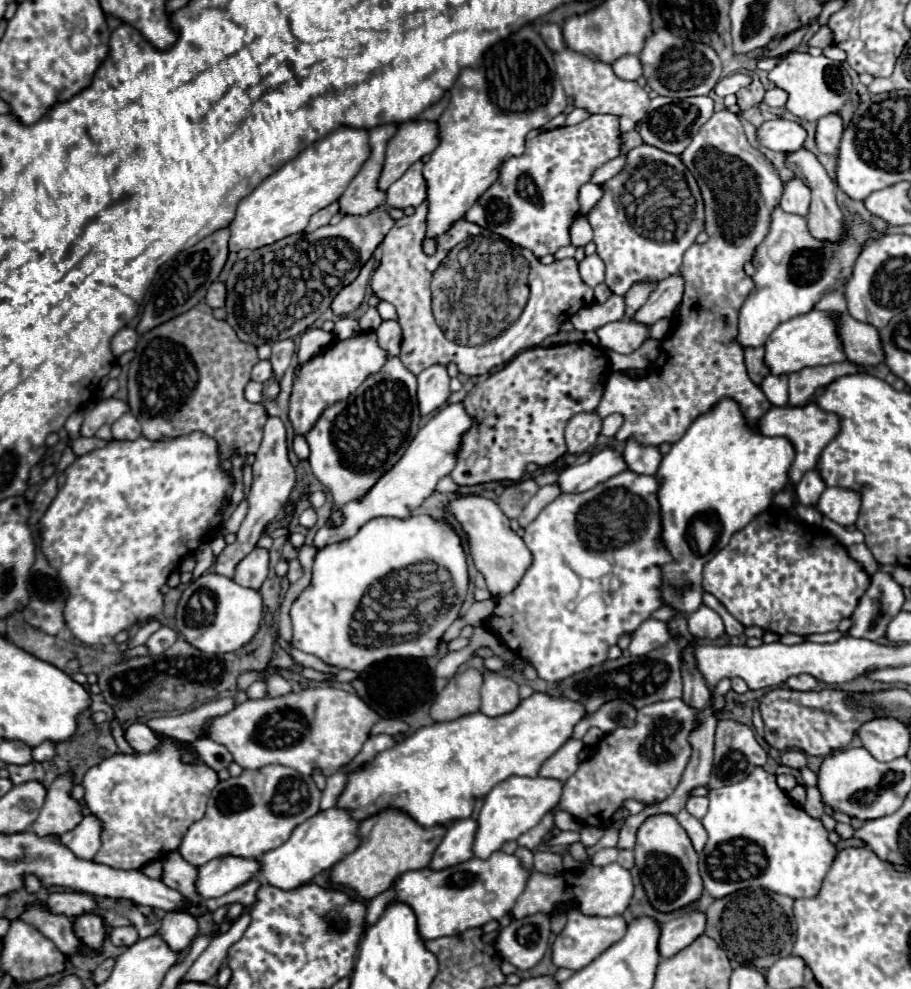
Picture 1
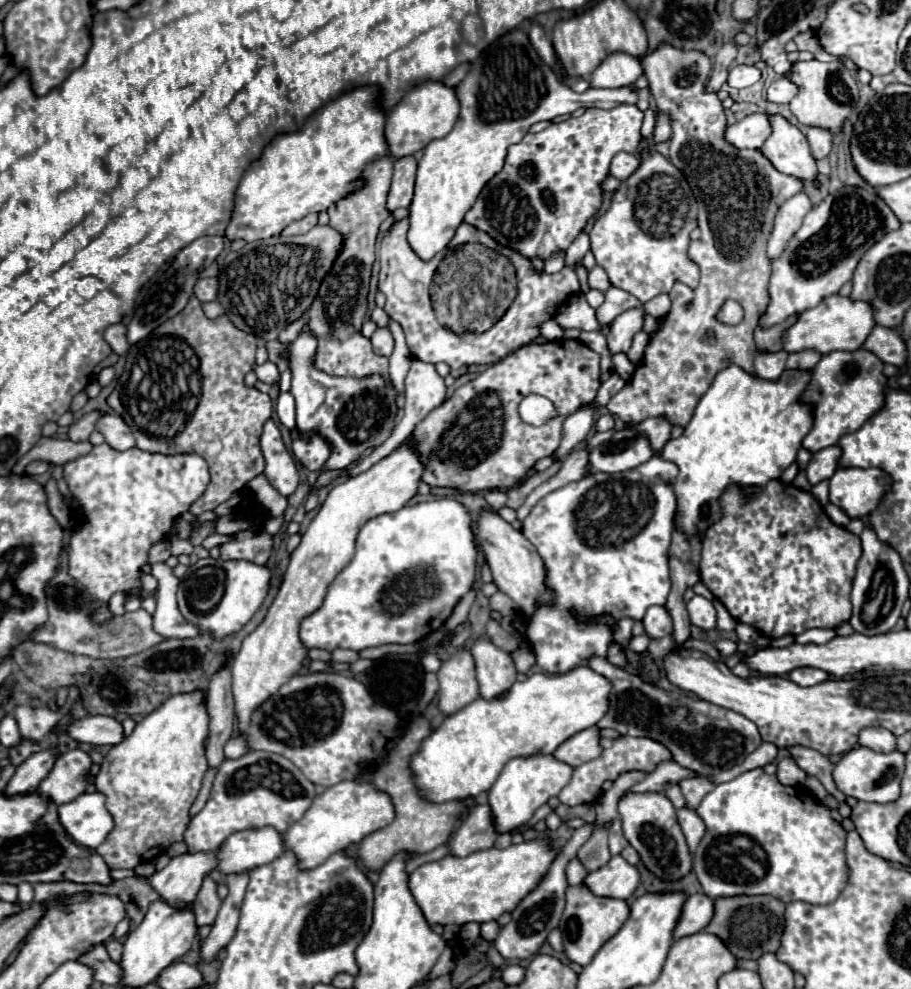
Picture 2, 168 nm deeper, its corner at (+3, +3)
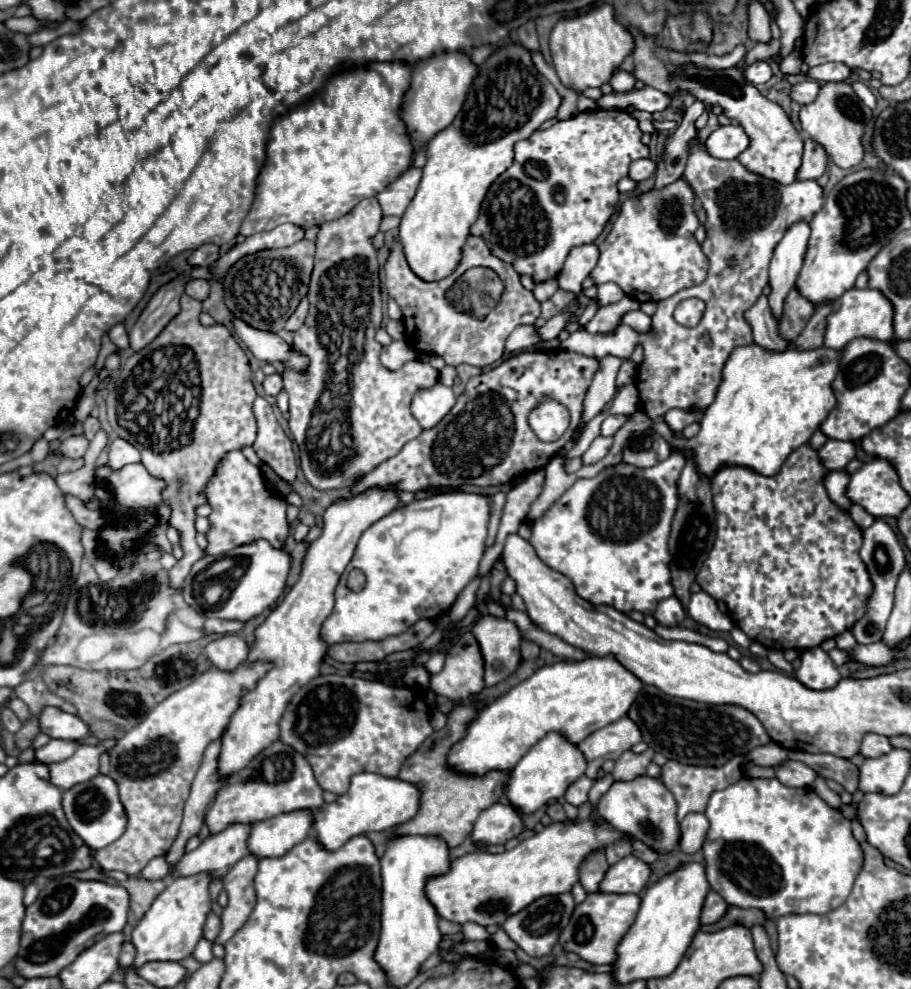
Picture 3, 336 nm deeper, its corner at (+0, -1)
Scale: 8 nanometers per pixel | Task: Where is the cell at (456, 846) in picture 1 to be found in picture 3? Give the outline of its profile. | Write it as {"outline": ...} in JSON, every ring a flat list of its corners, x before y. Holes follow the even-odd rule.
{"outline":[[492,804,486,808,472,830,472,840,484,844,506,844,510,838,518,838,524,830,522,814,510,804]]}

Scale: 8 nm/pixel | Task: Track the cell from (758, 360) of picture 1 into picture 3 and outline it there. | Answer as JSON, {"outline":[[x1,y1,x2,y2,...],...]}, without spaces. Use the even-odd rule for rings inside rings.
{"outline":[[796,288,790,290,786,304,784,304,784,314,782,314,782,322,778,322,778,330,780,336,786,342,792,342,798,338,800,330,804,330,806,322,810,320,810,316,814,314,814,304,808,302]]}

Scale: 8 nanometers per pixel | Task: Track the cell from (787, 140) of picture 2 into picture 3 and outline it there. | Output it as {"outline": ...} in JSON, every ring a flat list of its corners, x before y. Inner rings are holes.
{"outline":[[682,64,670,68,670,82,678,90,692,94,696,100,708,106,720,106,722,112,736,120,750,138,750,146,738,154,738,162,752,174,760,174,762,178,774,180,778,184,792,184,796,178,796,170,802,162,802,136,792,126,788,114,766,96,760,94,756,86,746,82,742,68,726,68,726,70,710,70,698,68,696,64]]}

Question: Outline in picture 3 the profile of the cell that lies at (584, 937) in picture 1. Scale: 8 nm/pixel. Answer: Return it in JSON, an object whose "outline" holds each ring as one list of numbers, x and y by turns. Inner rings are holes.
{"outline":[[588,894,582,904,576,906,568,926,560,934,560,944,566,952,578,954,590,964,610,964,616,960,616,946,632,926,640,908,638,894]]}

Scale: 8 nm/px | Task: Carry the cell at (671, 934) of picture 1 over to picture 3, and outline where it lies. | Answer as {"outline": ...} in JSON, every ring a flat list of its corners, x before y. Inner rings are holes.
{"outline":[[714,890,708,892,704,908,702,908,702,924,714,924,718,922,728,910,728,902,724,902,724,898,720,894,716,894]]}

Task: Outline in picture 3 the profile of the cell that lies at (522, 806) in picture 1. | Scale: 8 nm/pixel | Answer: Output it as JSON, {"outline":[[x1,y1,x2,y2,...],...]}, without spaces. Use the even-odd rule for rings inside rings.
{"outline":[[552,732,546,734,536,746,532,746,532,750,528,750,528,754,524,754,524,758,512,768,510,782,506,786,506,796,512,806,516,806,524,814,530,814,548,804,550,800,558,800,574,780,584,776,584,772,586,758,584,754,580,754,578,744,568,742,564,734]]}

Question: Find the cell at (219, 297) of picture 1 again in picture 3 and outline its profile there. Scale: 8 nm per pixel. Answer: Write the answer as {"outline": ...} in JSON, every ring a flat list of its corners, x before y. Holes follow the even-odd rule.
{"outline":[[190,280,186,284,186,294,196,298,196,300,204,300,208,296,210,290,210,282,208,280]]}

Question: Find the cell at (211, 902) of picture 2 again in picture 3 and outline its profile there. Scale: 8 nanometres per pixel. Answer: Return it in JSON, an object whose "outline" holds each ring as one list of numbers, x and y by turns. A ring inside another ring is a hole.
{"outline":[[210,912,208,920,206,920,206,926,204,926,204,938,214,942,218,938,218,934,220,934,220,918,214,912]]}

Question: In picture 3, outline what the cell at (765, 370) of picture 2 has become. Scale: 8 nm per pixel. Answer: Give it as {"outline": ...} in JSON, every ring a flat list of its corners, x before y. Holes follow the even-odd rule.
{"outline":[[760,296,754,302,754,306,744,314,744,318,752,326,756,344,760,344,768,350,784,350,788,346,788,342,782,340,780,334,778,334,778,324,776,324,774,314,768,306,768,298]]}

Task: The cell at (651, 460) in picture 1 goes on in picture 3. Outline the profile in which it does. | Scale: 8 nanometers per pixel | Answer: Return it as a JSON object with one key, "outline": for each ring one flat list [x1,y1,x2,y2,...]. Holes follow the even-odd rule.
{"outline":[[672,408,672,410,668,410,668,414,664,414,664,420,666,420,666,424,668,424,672,430,680,432,680,430,684,430,688,424,700,422,702,416,704,416,704,410,680,410,680,408]]}

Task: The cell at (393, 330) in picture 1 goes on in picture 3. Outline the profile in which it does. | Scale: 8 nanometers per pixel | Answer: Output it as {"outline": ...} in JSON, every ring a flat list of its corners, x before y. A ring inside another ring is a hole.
{"outline":[[398,340,398,342,392,342,390,346,384,346,380,354,380,362,392,372,400,370,406,362,414,358,416,358,416,350,412,350,412,346,406,340]]}

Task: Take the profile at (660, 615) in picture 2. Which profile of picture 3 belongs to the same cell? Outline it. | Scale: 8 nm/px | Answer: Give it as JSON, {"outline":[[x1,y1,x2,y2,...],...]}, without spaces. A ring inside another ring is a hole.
{"outline":[[672,596,672,598,664,598,664,600,658,604,658,608,656,608,656,612,654,612,654,618,656,618,658,624,676,626,676,624,680,624,680,622,686,618,686,610,684,610,684,606,680,604,680,600,678,600,676,596]]}

